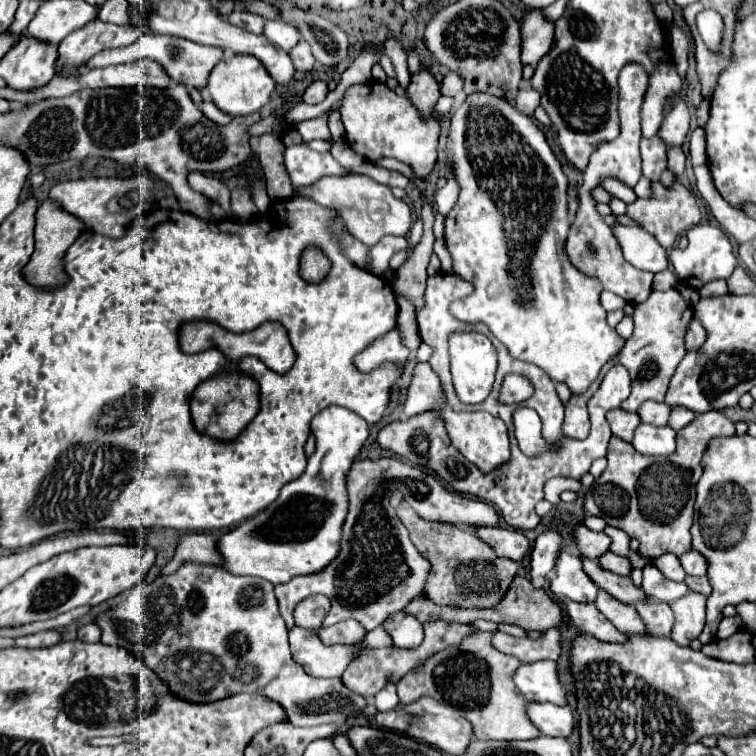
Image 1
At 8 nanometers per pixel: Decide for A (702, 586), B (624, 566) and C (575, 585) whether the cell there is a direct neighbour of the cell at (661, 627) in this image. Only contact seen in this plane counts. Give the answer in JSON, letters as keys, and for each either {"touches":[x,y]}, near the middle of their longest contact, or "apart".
{"A":"apart","B":"apart","C":"apart"}

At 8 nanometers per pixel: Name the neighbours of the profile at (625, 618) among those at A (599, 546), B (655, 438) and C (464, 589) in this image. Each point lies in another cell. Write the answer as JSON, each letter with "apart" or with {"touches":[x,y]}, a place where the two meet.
{"A":"apart","B":"apart","C":"apart"}

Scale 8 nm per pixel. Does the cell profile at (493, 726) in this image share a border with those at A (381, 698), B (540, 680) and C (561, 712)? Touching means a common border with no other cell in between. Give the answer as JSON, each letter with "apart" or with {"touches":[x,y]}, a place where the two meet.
{"A":{"touches":[398,693]},"B":{"touches":[516,686]},"C":{"touches":[530,719]}}

